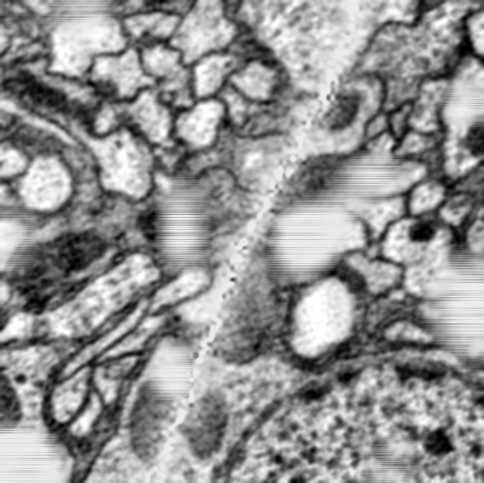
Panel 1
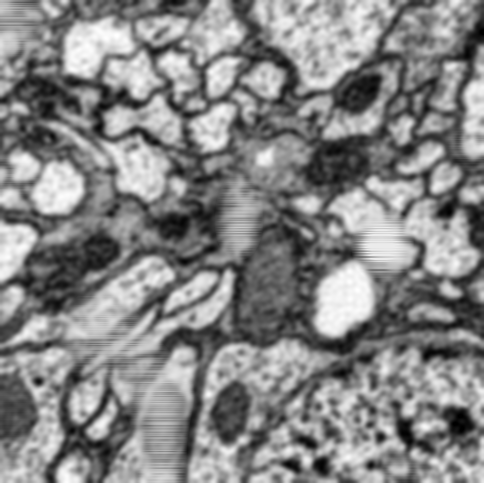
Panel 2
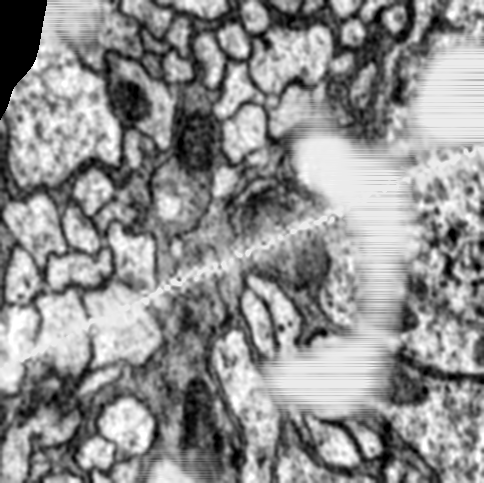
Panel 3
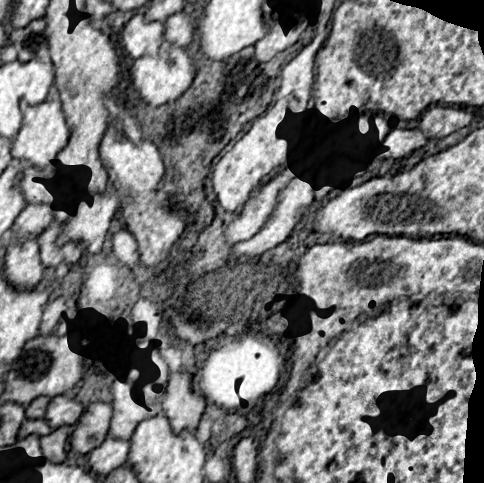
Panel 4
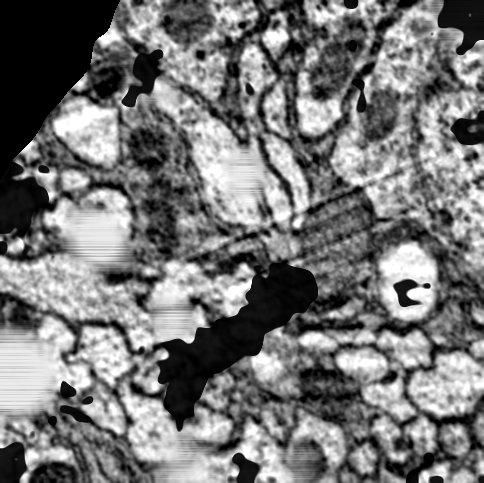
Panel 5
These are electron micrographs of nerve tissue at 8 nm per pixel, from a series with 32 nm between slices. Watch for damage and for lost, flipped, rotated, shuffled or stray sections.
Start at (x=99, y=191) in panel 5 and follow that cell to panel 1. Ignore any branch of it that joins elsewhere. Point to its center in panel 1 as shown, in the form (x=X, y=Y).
(x=48, y=184)

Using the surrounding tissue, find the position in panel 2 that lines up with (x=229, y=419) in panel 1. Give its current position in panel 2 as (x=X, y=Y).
(x=254, y=400)

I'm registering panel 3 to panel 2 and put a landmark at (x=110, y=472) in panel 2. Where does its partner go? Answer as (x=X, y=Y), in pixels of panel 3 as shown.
(x=412, y=442)

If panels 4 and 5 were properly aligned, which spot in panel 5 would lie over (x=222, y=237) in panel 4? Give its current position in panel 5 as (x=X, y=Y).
(x=279, y=240)

